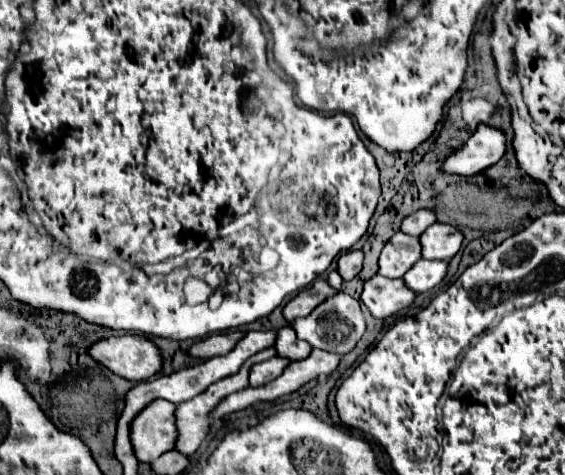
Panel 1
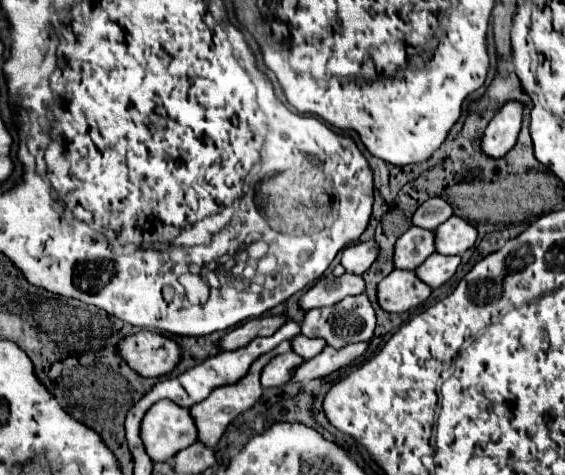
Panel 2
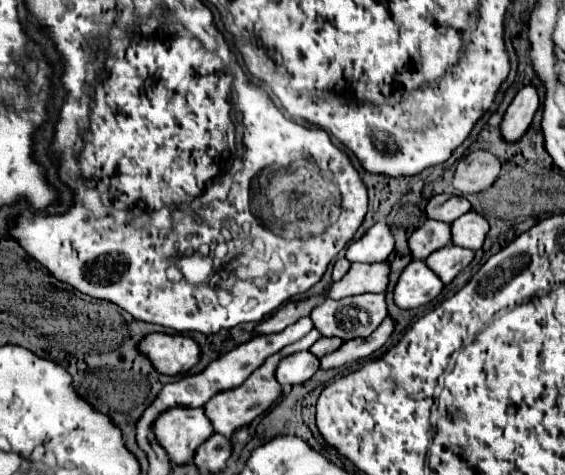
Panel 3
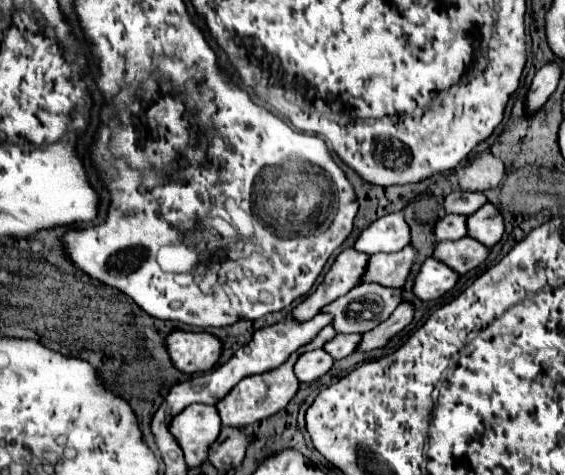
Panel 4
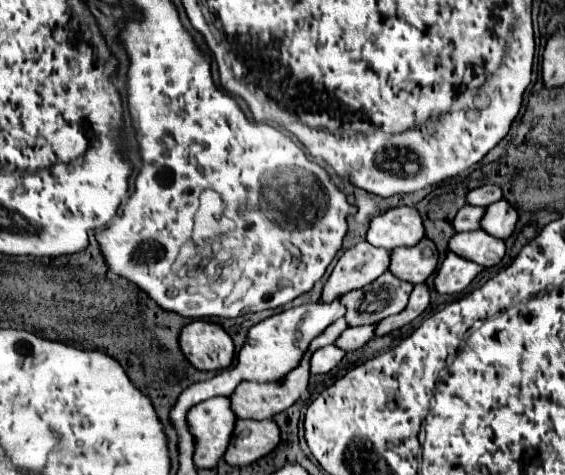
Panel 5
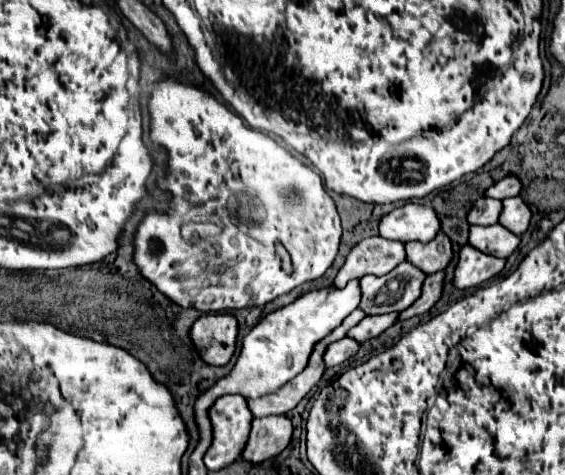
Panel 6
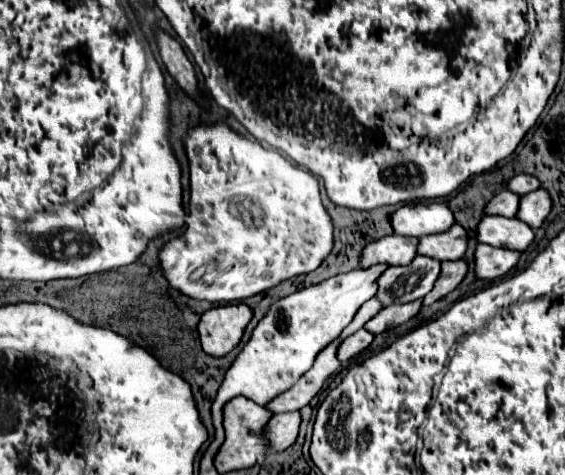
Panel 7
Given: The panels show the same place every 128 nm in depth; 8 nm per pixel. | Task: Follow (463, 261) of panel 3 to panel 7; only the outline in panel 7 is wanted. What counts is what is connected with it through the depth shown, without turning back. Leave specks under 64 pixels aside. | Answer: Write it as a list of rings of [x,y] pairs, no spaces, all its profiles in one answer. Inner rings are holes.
[[[484,216],[484,220],[480,220],[480,224],[476,226],[476,240],[496,248],[524,252],[534,240],[534,232],[518,218]]]

